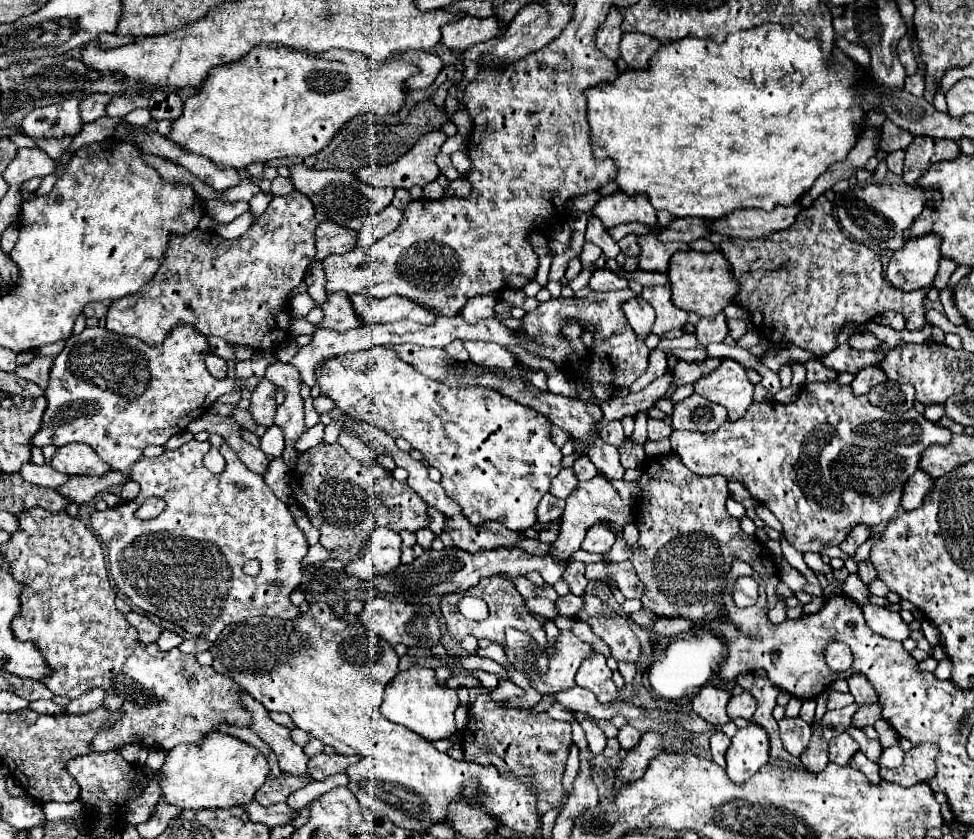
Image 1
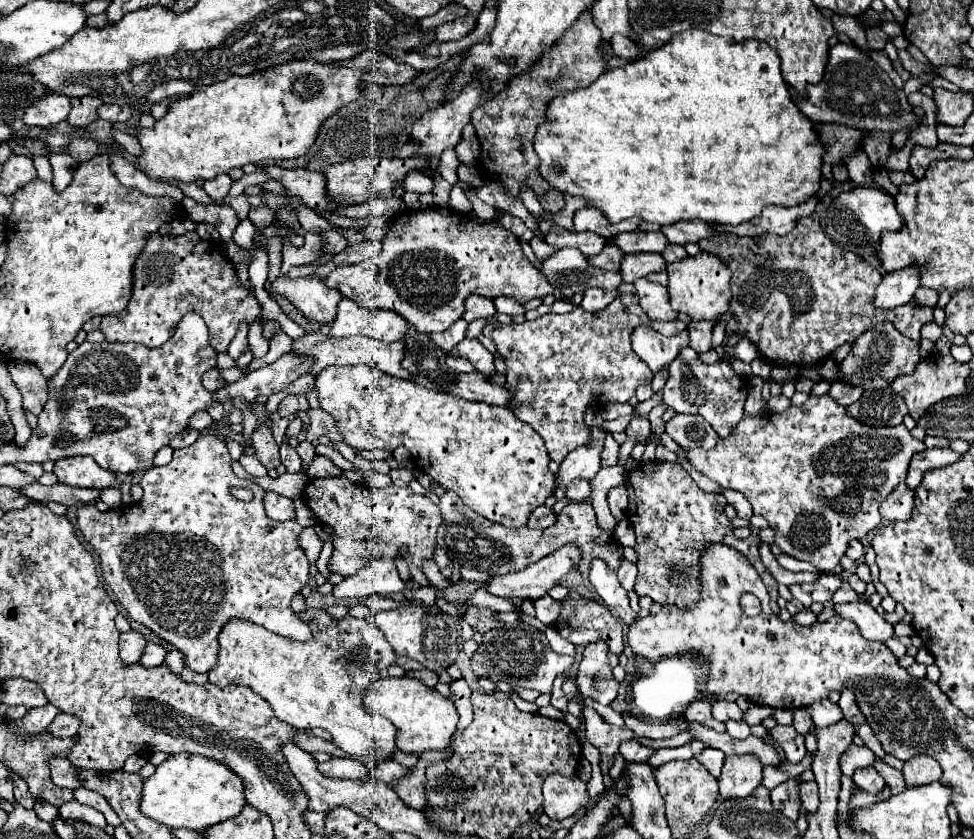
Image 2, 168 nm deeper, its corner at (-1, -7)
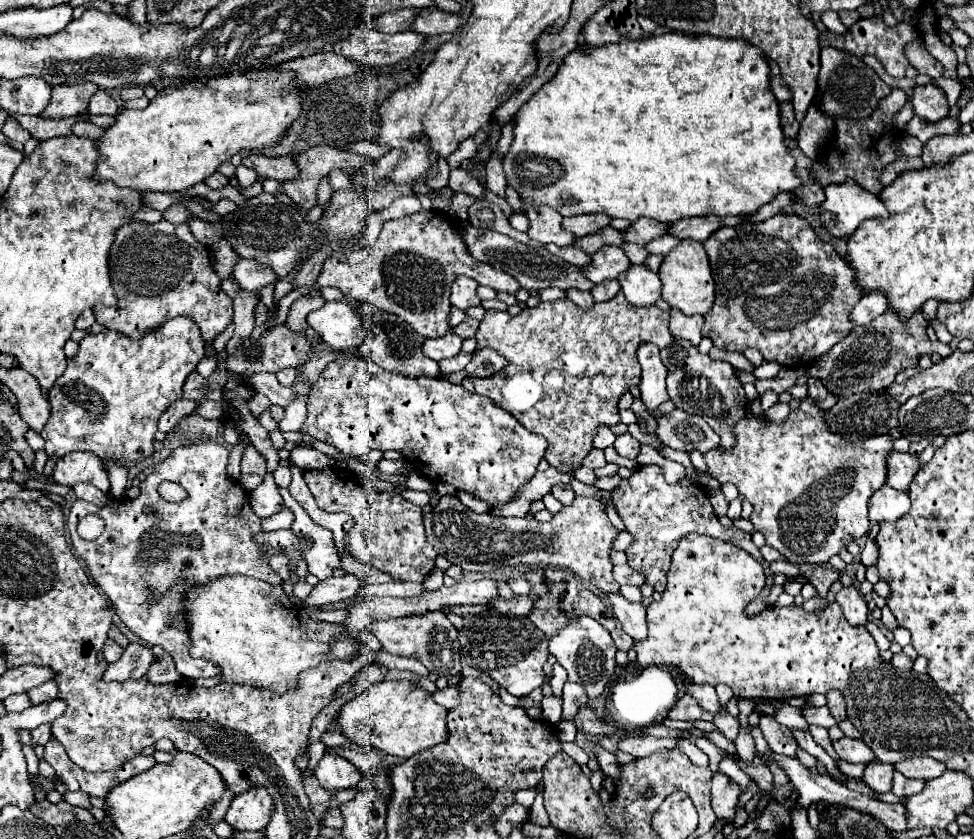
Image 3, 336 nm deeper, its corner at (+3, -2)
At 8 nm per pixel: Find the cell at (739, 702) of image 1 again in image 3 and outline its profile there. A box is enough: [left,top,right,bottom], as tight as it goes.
[686,684,722,714]

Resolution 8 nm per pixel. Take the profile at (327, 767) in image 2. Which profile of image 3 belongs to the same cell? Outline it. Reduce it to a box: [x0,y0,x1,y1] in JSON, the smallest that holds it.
[314,754,360,790]

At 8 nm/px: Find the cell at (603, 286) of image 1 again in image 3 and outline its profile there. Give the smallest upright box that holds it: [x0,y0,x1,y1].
[566,290,594,308]

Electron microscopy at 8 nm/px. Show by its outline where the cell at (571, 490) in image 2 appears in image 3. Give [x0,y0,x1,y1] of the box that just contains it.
[552,484,574,506]

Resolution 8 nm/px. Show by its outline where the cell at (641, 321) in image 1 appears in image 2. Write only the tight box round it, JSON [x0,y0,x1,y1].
[632,325,688,373]

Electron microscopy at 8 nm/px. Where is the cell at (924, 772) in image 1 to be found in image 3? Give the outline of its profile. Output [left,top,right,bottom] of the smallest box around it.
[894,756,946,780]

